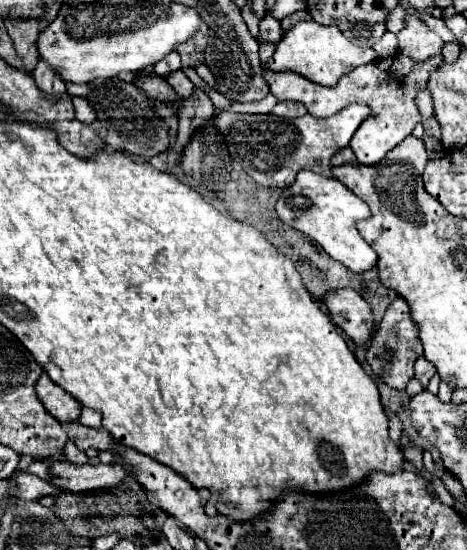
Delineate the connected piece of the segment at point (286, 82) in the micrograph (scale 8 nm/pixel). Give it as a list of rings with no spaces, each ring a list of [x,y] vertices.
[[[395,53],[393,57],[375,59],[369,65],[357,67],[355,71],[341,77],[341,81],[333,87],[321,87],[295,73],[265,71],[263,77],[271,93],[277,97],[277,101],[299,101],[307,107],[311,115],[317,118],[330,117],[351,103],[363,103],[369,109],[373,109],[373,117],[369,117],[369,121],[363,121],[359,125],[349,145],[359,163],[377,165],[387,155],[387,151],[393,149],[397,143],[401,143],[413,131],[413,127],[421,121],[415,95],[427,87],[427,81],[433,75],[433,69],[437,69],[437,65],[443,65],[443,55],[417,63],[407,53],[405,55]]]

